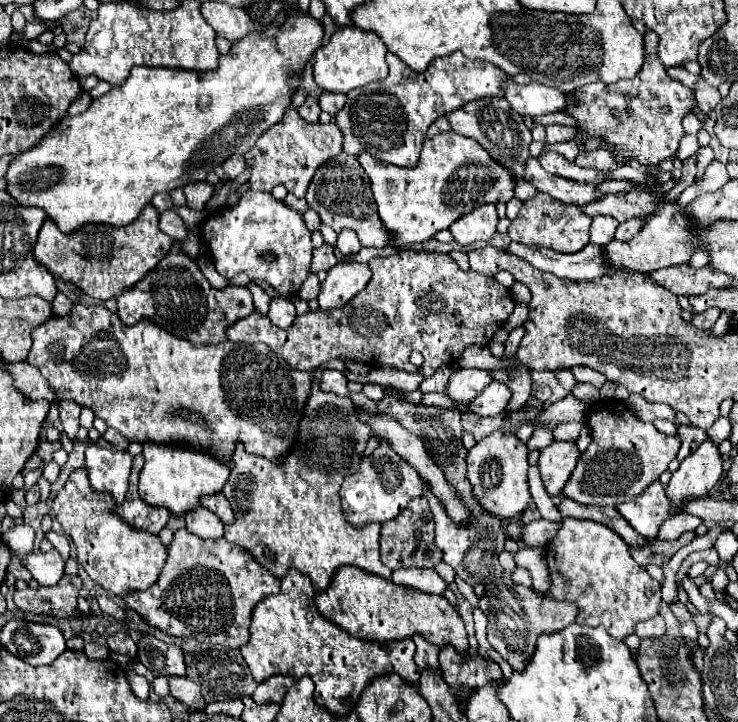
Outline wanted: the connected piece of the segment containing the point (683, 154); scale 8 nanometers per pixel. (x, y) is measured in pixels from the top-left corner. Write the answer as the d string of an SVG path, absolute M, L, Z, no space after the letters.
M685 134L679 144L677 158L684 162L689 156L697 152L699 148L696 135Z

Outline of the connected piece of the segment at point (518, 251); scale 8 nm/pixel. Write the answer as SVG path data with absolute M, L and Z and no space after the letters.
M511 242L507 250L527 260L533 268L551 272L563 280L593 280L601 278L601 274L617 274L613 266L605 266L605 252L593 244L587 244L573 254L563 254L543 246L525 246L519 242Z

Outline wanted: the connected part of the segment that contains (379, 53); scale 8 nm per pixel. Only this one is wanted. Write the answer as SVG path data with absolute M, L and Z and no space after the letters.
M357 26L339 28L327 44L323 44L315 54L313 64L313 76L317 86L323 92L343 92L347 94L353 88L365 86L375 80L383 80L387 76L387 62L385 62L387 48L381 42L381 38L373 32L365 32Z

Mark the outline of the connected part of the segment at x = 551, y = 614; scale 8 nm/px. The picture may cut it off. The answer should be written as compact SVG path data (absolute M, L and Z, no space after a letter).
M501 552L499 562L503 566L503 576L497 582L485 584L485 592L479 600L479 608L483 610L483 614L489 620L489 624L487 624L489 644L501 654L503 660L507 660L511 664L513 670L521 670L521 666L525 666L525 660L529 660L535 650L537 636L549 634L549 632L559 632L565 626L573 624L577 618L577 606L573 606L569 602L549 600L549 598L537 594L533 588L515 584L511 578L511 574L515 570L515 562L509 552Z

